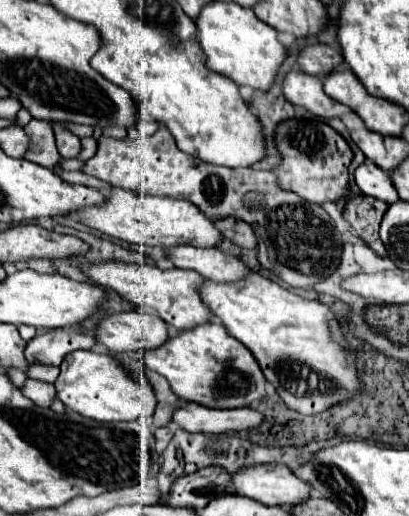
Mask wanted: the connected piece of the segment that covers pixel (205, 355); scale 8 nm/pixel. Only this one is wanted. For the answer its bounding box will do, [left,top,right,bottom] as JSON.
[144,321,266,409]

